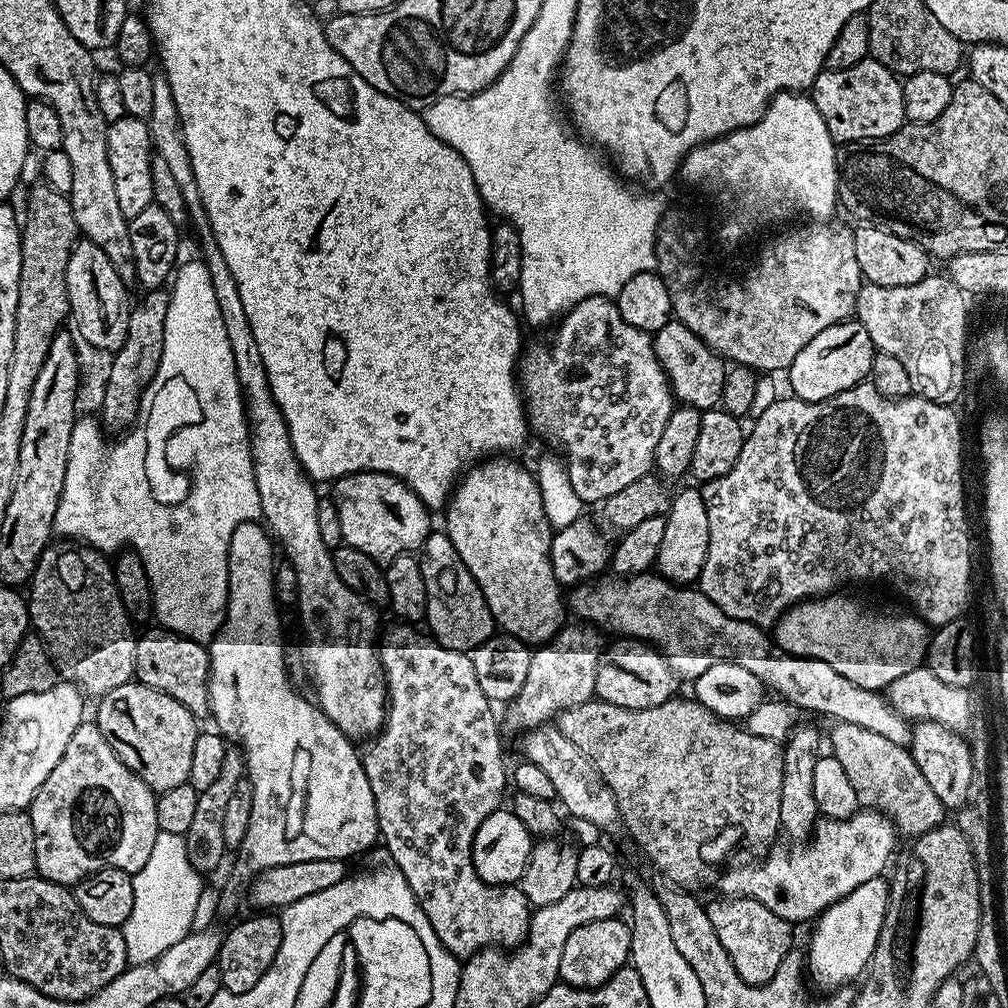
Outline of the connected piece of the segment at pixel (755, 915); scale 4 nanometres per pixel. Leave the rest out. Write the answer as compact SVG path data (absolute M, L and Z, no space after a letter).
M730 896L719 898L706 911L710 918L710 926L714 926L714 934L718 934L718 942L732 959L734 970L747 984L765 984L778 974L778 966L786 958L788 952L793 951L792 932L793 925L787 920L778 918L774 910L766 910L762 902L754 898Z

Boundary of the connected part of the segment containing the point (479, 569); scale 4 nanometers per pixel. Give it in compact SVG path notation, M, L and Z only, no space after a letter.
M504 454L485 458L460 477L448 498L444 514L443 527L450 542L454 542L454 550L458 550L458 558L466 562L466 570L470 570L474 582L478 582L478 590L482 590L486 598L495 627L527 646L547 644L562 627L560 615L564 608L566 612L566 604L560 601L562 585L554 578L554 566L550 562L554 529L548 524L542 508L542 494L535 475L529 469L527 472L516 458Z

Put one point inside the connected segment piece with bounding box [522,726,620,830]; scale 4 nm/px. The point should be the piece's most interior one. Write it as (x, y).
(580, 790)

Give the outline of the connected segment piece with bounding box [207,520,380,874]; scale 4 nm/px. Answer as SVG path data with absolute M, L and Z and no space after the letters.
M251 520L242 522L234 530L228 547L228 606L224 610L224 623L220 625L220 631L211 637L207 645L210 658L210 674L208 675L208 689L210 690L211 719L216 719L215 727L221 736L233 745L239 747L244 754L246 765L246 779L252 784L254 790L254 810L250 814L250 826L246 830L246 838L242 840L238 849L240 860L248 864L249 873L265 872L274 866L286 866L290 862L310 862L318 858L334 858L345 862L351 861L351 856L364 852L372 843L377 843L380 827L378 826L378 814L374 806L374 790L370 790L370 782L366 778L366 770L361 753L357 745L349 740L342 730L338 730L326 718L326 714L311 699L296 693L292 680L288 677L288 664L284 661L284 636L280 633L280 612L276 591L274 590L274 574L278 563L277 557L272 557L274 540L266 531L263 523Z

